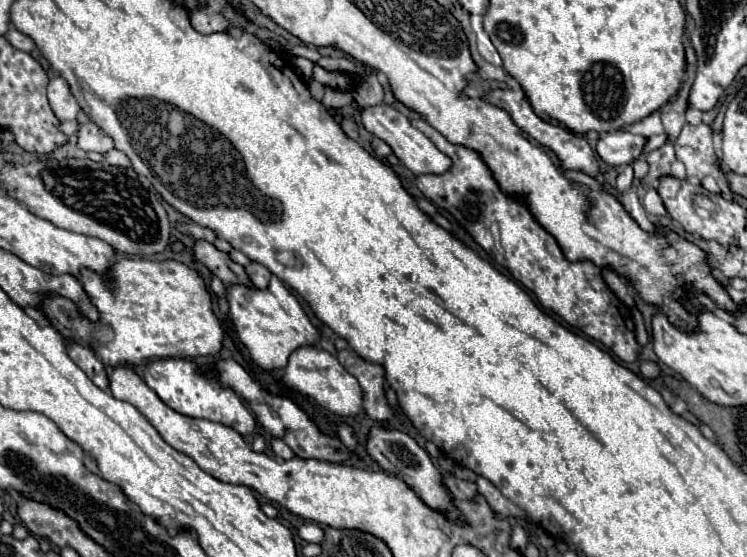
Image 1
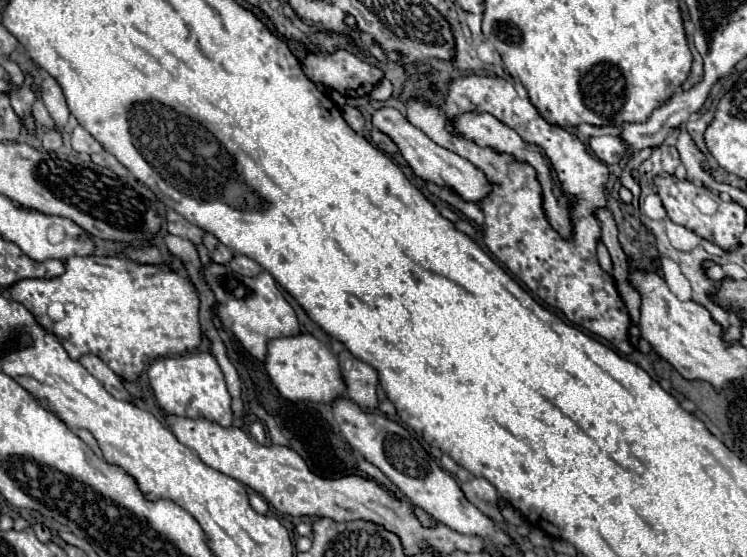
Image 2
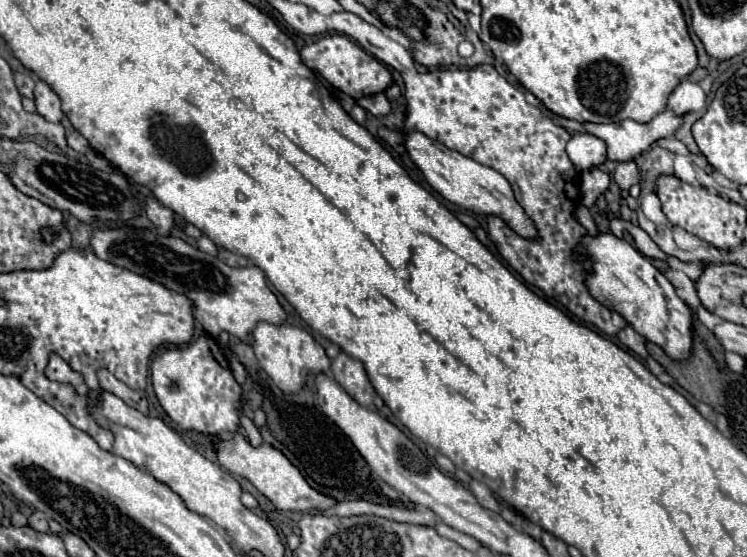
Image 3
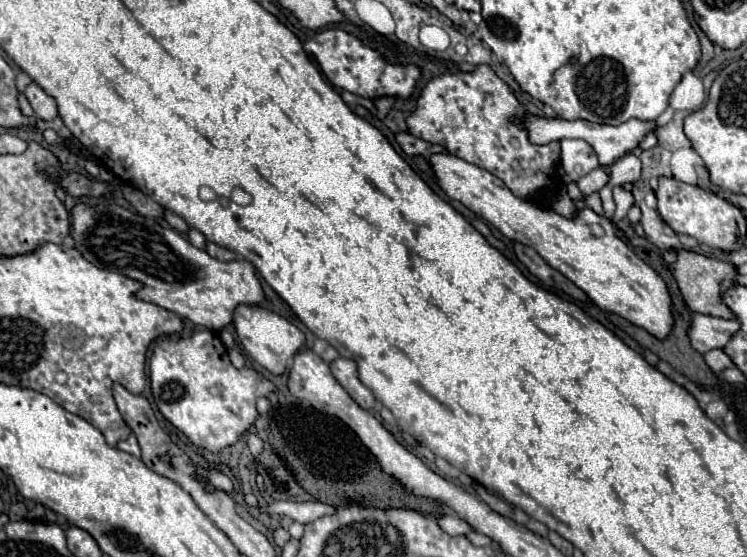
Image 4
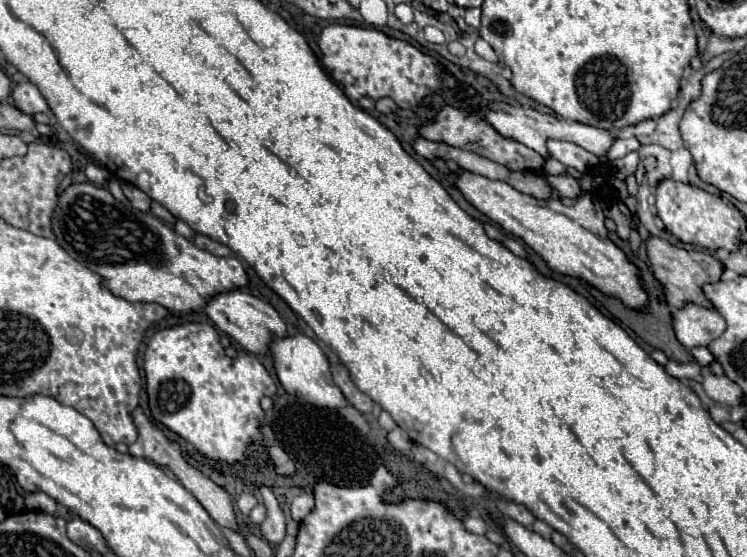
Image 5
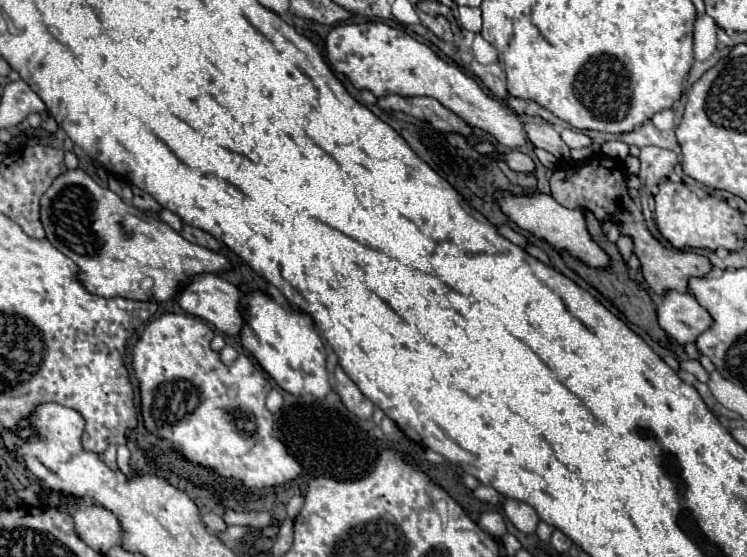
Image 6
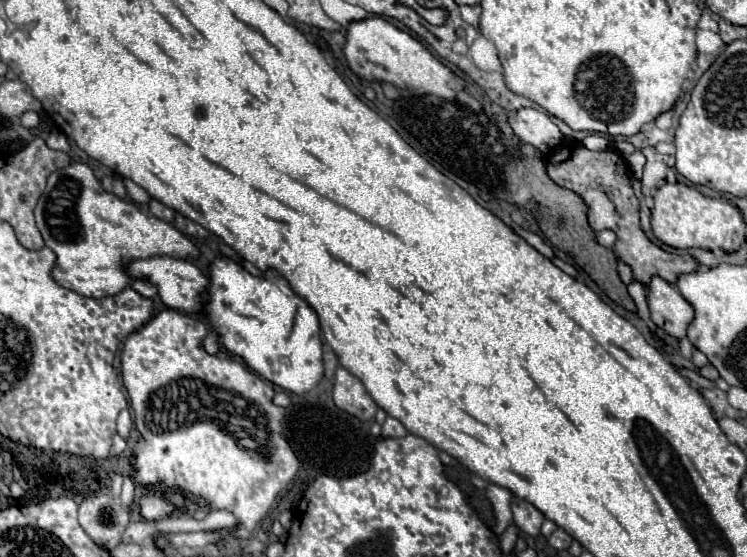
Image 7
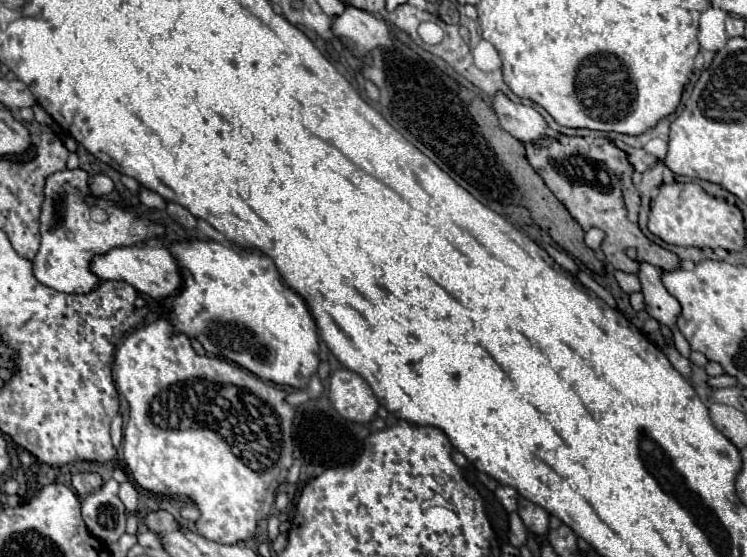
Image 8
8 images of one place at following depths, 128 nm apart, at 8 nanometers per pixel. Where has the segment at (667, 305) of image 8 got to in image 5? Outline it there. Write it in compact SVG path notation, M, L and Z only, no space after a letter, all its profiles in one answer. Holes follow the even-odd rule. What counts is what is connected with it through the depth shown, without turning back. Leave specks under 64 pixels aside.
M686 304L686 308L674 310L672 320L676 338L688 350L696 346L708 346L726 330L726 320L716 310L696 304Z

